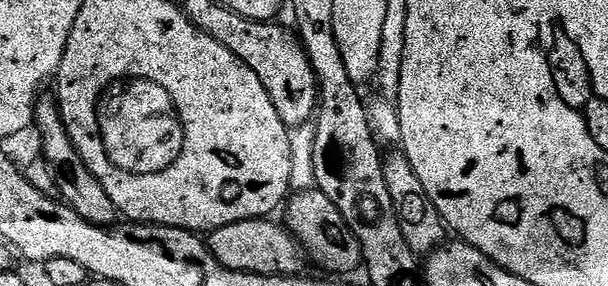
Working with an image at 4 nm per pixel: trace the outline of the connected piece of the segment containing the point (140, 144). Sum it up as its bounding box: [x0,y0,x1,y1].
[97,80,184,174]

